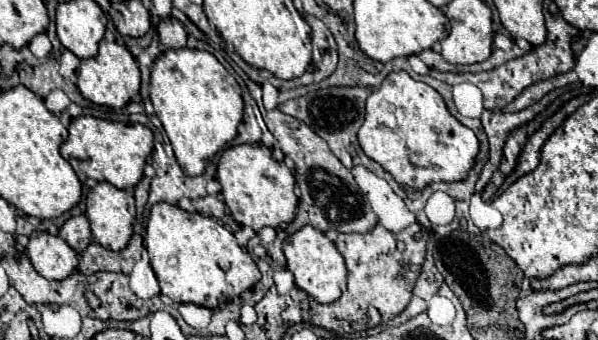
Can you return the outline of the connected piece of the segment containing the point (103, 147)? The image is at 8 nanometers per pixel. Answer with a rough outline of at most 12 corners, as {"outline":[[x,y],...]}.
{"outline":[[69,123],[61,155],[75,171],[135,187],[153,151],[141,123]]}

